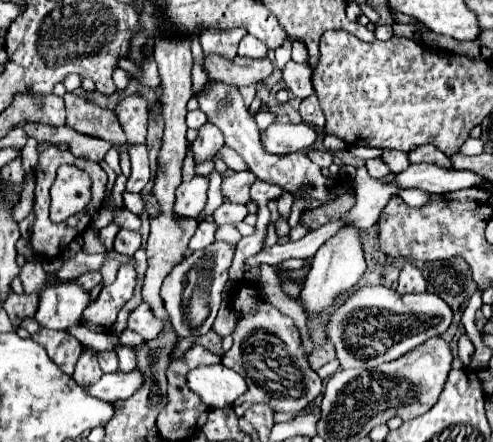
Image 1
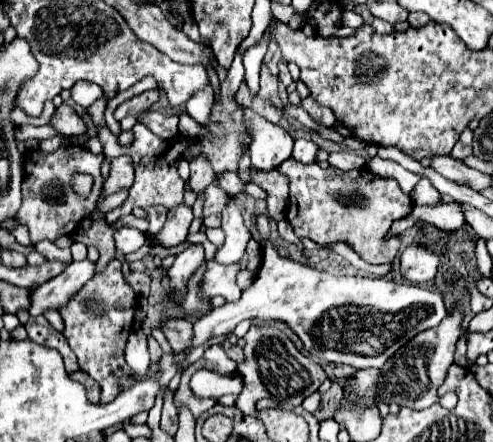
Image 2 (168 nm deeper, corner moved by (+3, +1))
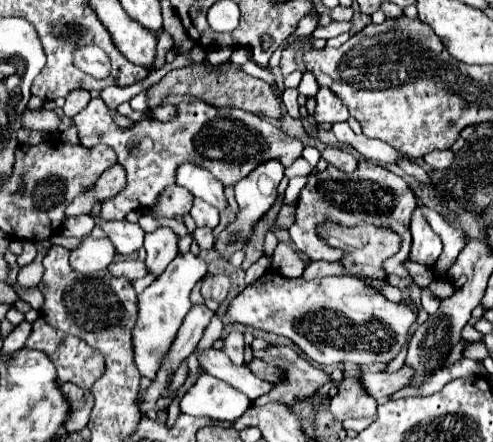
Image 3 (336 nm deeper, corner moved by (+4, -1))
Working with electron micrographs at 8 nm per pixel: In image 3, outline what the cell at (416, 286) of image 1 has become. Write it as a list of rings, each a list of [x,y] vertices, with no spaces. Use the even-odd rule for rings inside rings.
[[[416,207],[416,211],[412,213],[410,231],[412,231],[412,253],[410,253],[412,261],[422,263],[426,267],[434,265],[442,253],[442,241],[428,225],[420,207]]]

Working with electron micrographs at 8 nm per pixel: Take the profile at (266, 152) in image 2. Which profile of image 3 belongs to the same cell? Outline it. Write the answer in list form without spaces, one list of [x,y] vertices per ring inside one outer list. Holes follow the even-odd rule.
[[[266,161],[266,163],[258,165],[248,177],[244,177],[242,181],[238,181],[234,185],[234,197],[236,197],[236,203],[238,203],[236,219],[232,223],[228,223],[228,227],[214,241],[214,251],[218,253],[218,257],[222,261],[228,261],[236,251],[240,251],[248,243],[248,239],[252,237],[254,225],[274,205],[274,201],[278,197],[276,189],[278,189],[278,183],[282,181],[282,177],[284,177],[284,167],[278,161]]]

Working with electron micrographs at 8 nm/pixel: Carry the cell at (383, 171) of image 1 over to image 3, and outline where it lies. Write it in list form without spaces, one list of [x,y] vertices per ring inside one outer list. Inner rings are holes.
[[[424,209],[424,215],[428,219],[428,223],[432,225],[432,229],[442,237],[442,243],[444,243],[444,251],[440,255],[440,259],[436,261],[436,271],[438,273],[444,273],[448,269],[448,265],[452,265],[456,261],[456,255],[464,249],[468,237],[462,229],[450,225],[444,221],[442,215],[432,215],[430,209]]]

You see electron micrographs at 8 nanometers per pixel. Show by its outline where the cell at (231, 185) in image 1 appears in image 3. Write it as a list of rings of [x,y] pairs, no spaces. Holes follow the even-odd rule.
[[[194,199],[194,207],[190,209],[190,217],[194,219],[196,227],[210,227],[210,229],[214,229],[218,225],[218,211],[216,211],[216,207],[208,205],[202,199]]]

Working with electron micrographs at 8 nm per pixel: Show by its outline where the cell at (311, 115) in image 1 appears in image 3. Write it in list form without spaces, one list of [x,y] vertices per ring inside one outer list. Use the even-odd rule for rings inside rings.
[[[322,87],[318,91],[318,97],[316,97],[316,113],[314,113],[314,119],[318,123],[326,121],[326,123],[336,123],[336,121],[346,121],[350,117],[348,109],[344,107],[344,103],[332,93],[332,89],[328,87]]]

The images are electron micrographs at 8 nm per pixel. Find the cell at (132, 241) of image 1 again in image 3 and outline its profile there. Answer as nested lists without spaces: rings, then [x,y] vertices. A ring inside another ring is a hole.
[[[92,212],[89,213],[95,220],[96,225],[102,228],[102,231],[110,237],[114,243],[116,251],[122,255],[132,255],[142,247],[144,241],[144,231],[138,223],[128,223],[128,221],[104,221],[97,218]]]

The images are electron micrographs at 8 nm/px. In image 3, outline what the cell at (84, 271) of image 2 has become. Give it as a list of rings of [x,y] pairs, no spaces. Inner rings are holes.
[[[84,237],[80,245],[70,255],[70,265],[78,273],[90,273],[106,269],[116,255],[116,249],[112,247],[112,241],[108,237]]]

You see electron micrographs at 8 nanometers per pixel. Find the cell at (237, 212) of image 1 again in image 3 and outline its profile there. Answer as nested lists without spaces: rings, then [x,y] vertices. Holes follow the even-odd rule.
[[[202,227],[202,229],[196,229],[194,231],[194,241],[198,243],[200,249],[212,249],[214,245],[214,235],[208,227]]]

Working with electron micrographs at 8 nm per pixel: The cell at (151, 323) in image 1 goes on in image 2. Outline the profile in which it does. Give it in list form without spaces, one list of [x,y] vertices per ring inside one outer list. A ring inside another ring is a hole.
[[[169,317],[169,319],[161,321],[159,329],[165,333],[165,339],[169,341],[169,345],[171,345],[173,351],[183,351],[183,349],[189,347],[189,341],[193,337],[189,321]]]

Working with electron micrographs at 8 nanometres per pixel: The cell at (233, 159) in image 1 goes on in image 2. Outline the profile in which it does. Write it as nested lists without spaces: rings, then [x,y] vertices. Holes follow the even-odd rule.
[[[255,167],[249,169],[251,183],[259,185],[267,193],[269,217],[275,222],[286,218],[289,204],[289,179],[279,175],[277,171],[259,171]]]

